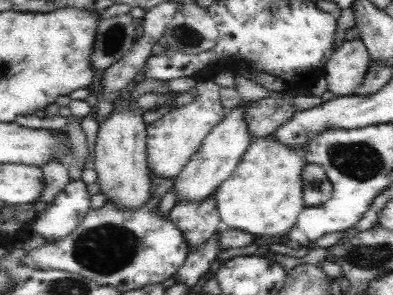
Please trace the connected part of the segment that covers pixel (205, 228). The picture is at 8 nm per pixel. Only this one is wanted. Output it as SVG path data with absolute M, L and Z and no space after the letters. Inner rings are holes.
M213 195L198 202L185 202L185 199L177 202L169 217L184 234L190 251L206 244L206 240L210 240L222 226Z

